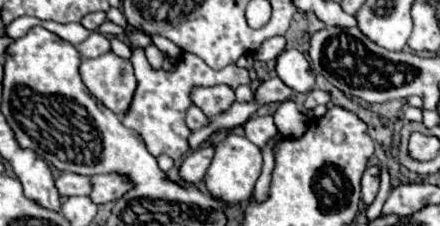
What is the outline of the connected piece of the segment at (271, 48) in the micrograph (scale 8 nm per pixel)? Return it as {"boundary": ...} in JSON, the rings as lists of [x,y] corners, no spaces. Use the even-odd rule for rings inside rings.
{"boundary":[[[273,36],[273,38],[265,40],[265,42],[259,46],[259,50],[255,50],[253,58],[259,60],[259,62],[267,62],[267,60],[277,58],[283,50],[285,50],[285,38],[283,38],[283,36]]]}

